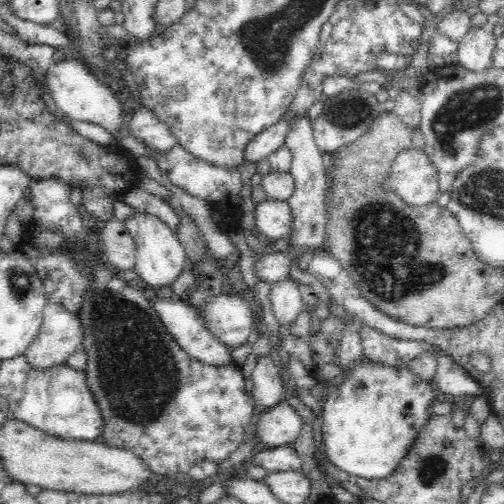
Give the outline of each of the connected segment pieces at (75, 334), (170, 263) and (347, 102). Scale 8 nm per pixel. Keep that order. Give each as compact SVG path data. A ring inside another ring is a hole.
M46 303L42 326L36 339L28 346L24 356L27 367L40 370L65 363L74 352L82 349L81 322L73 312L62 305Z
M138 212L125 221L127 232L132 236L137 249L134 271L140 277L144 287L169 288L186 268L187 255L172 228L168 227L158 216Z
M363 88L348 89L337 95L327 97L324 100L320 114L313 122L313 137L320 152L327 155L339 149L341 146L354 142L367 130L370 130L372 122L380 116L383 103L376 99L376 95Z

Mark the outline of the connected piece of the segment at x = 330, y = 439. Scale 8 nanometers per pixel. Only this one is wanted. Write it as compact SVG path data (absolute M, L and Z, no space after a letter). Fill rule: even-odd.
M364 358L343 373L346 378L342 384L332 388L322 402L322 436L328 461L354 474L354 478L390 476L431 418L428 410L437 400L434 383L420 379L406 366L390 366Z

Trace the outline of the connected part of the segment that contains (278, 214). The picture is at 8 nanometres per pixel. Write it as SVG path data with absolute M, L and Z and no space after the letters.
M266 198L256 206L256 227L270 240L279 242L292 232L293 217L288 201Z

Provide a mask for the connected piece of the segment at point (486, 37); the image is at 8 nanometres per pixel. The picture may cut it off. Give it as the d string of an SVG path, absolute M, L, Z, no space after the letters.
M492 26L470 27L462 40L459 40L457 55L462 67L470 71L493 70L492 57L496 46L496 35Z

